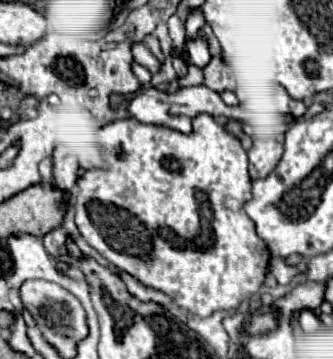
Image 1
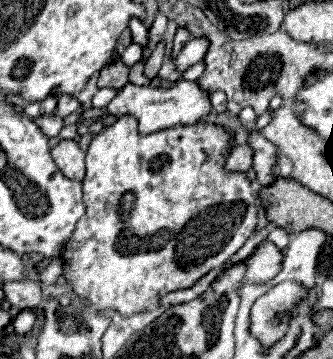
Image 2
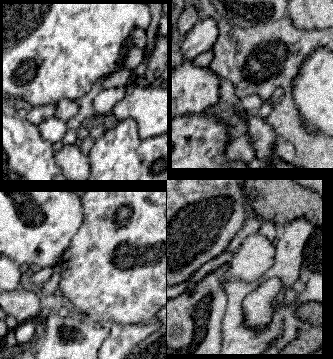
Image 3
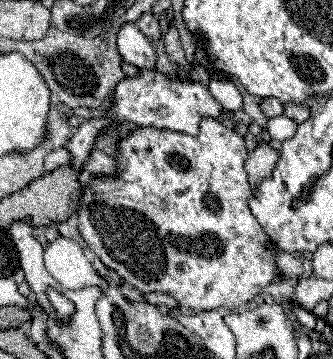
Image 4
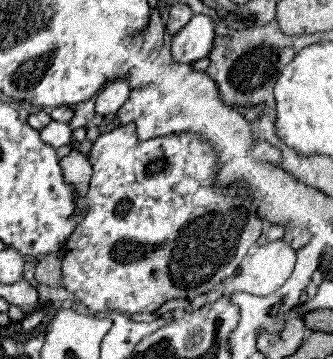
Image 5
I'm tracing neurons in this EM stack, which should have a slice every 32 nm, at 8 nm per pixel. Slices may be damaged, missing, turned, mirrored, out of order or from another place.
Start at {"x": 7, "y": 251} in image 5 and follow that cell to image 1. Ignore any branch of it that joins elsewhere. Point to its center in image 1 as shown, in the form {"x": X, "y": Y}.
{"x": 319, "y": 269}

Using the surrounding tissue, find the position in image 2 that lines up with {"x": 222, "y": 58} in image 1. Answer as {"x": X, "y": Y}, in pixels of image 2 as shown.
{"x": 110, "y": 58}

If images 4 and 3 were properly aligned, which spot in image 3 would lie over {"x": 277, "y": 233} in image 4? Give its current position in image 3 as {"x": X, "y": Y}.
{"x": 54, "y": 245}

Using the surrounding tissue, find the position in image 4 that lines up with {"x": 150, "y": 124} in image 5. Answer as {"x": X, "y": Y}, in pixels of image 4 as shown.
{"x": 187, "y": 119}

